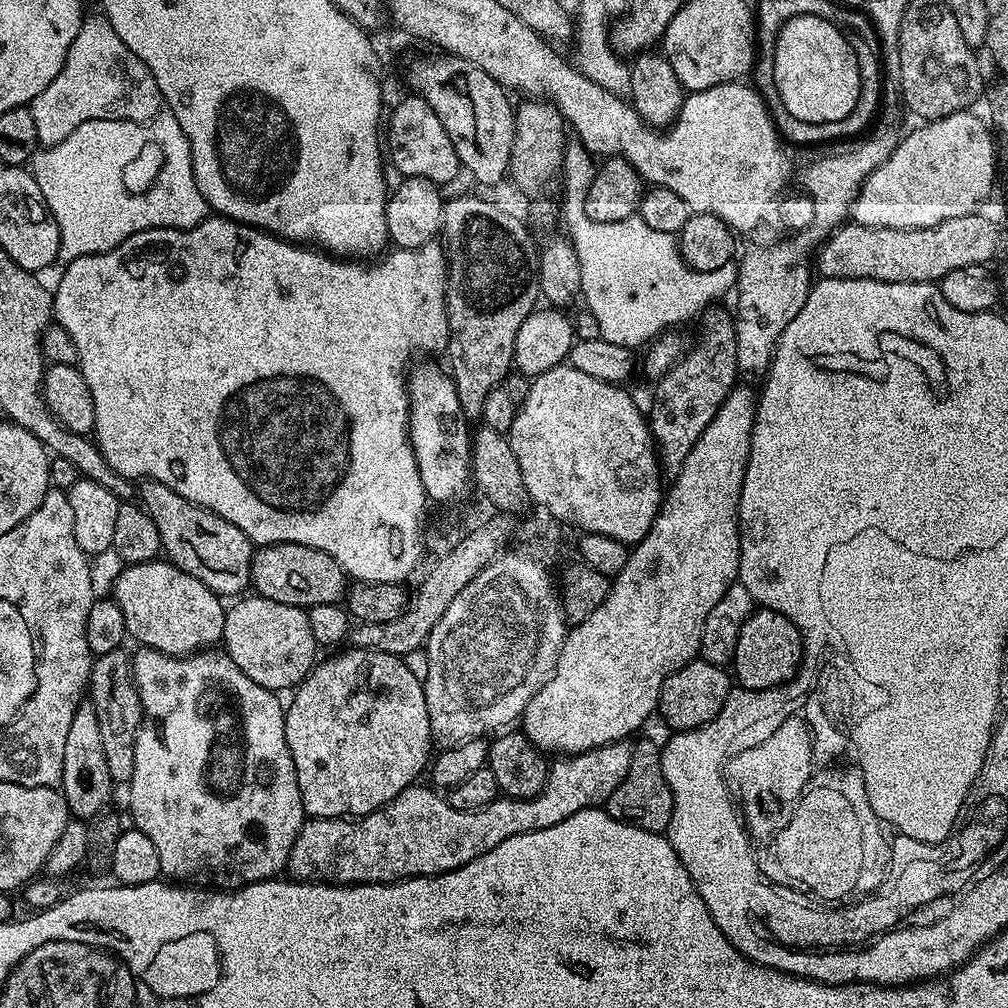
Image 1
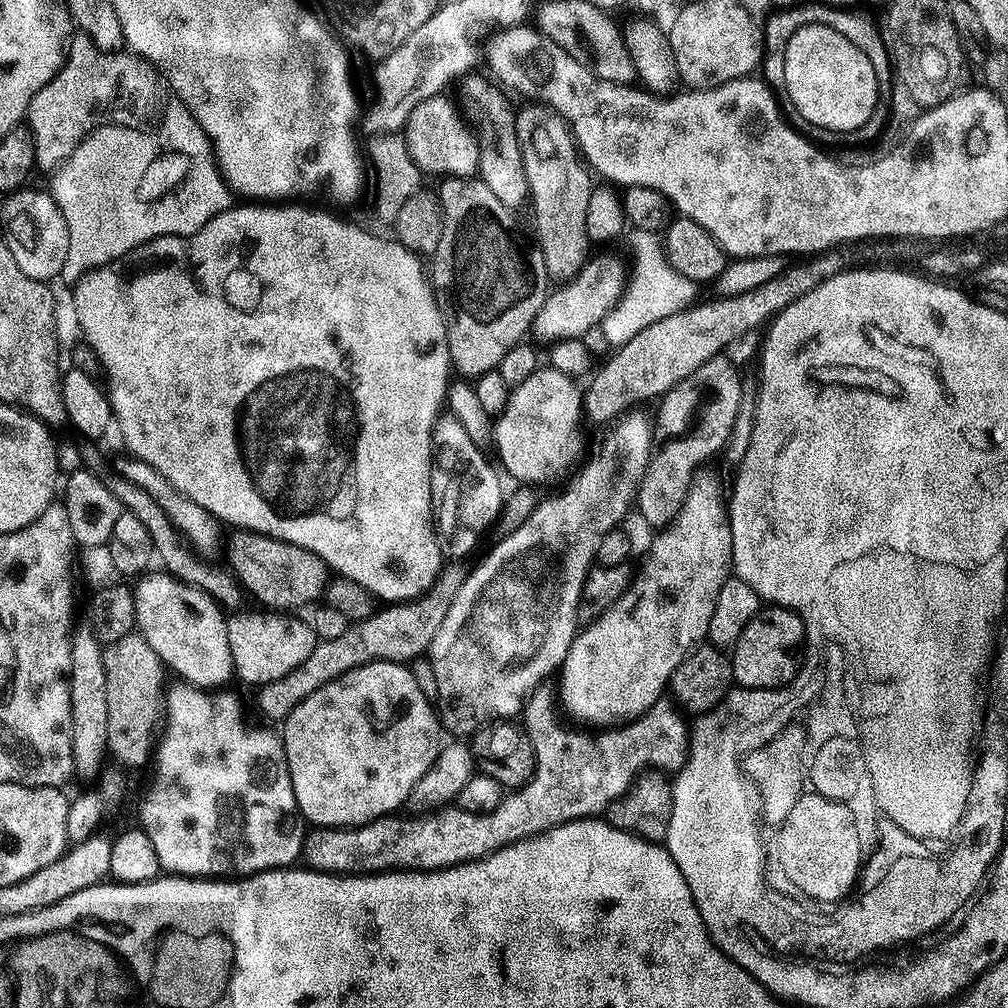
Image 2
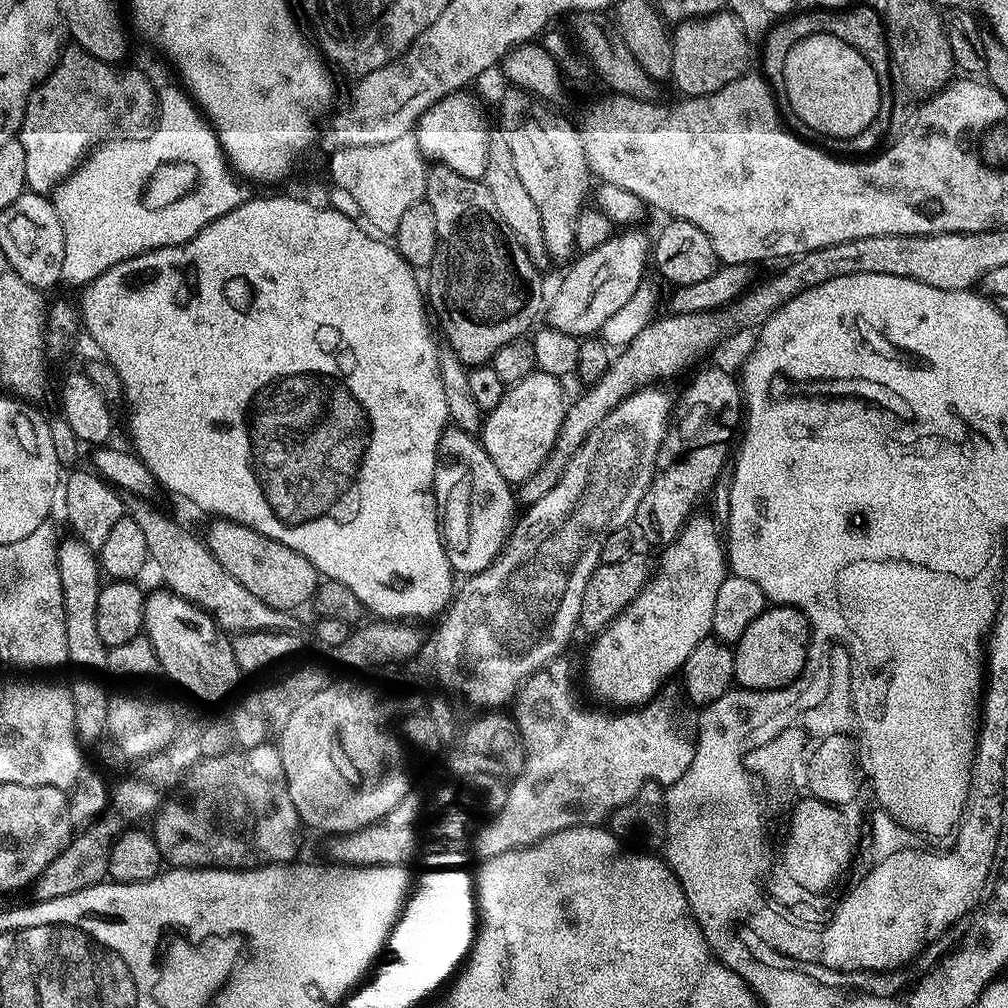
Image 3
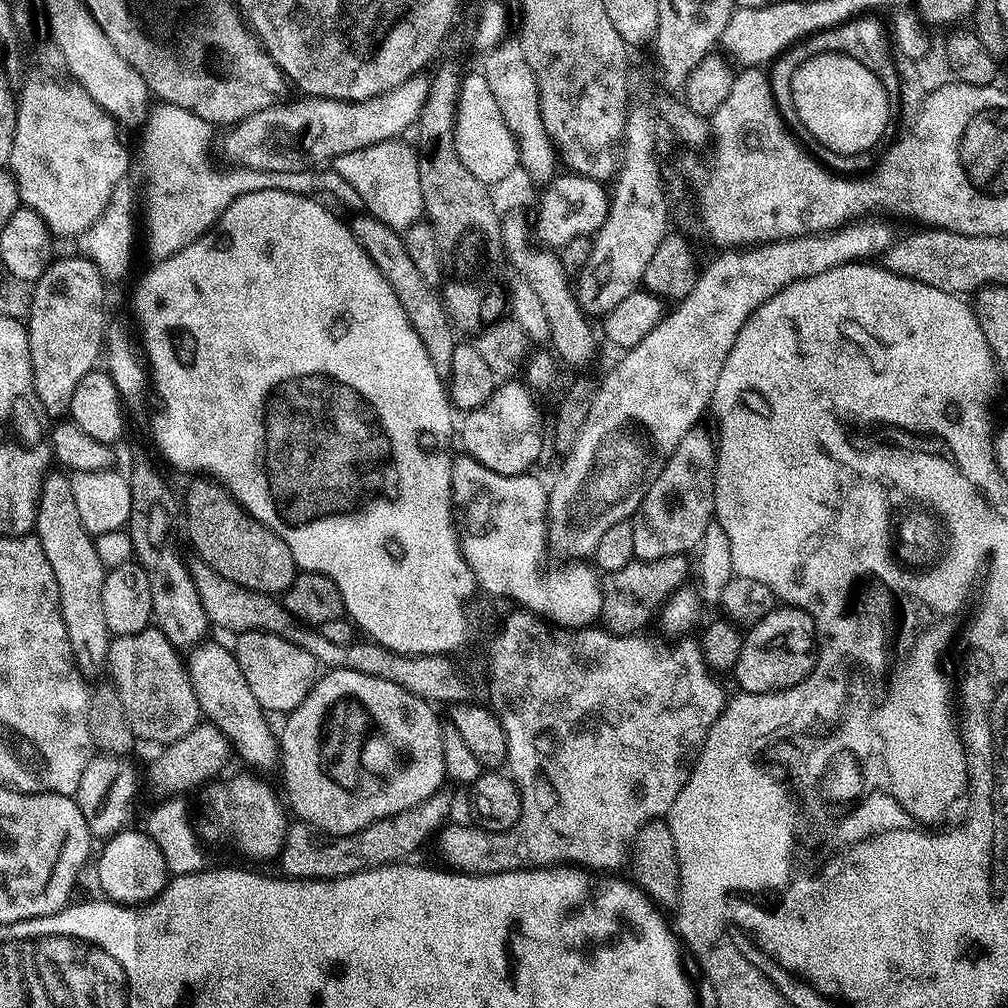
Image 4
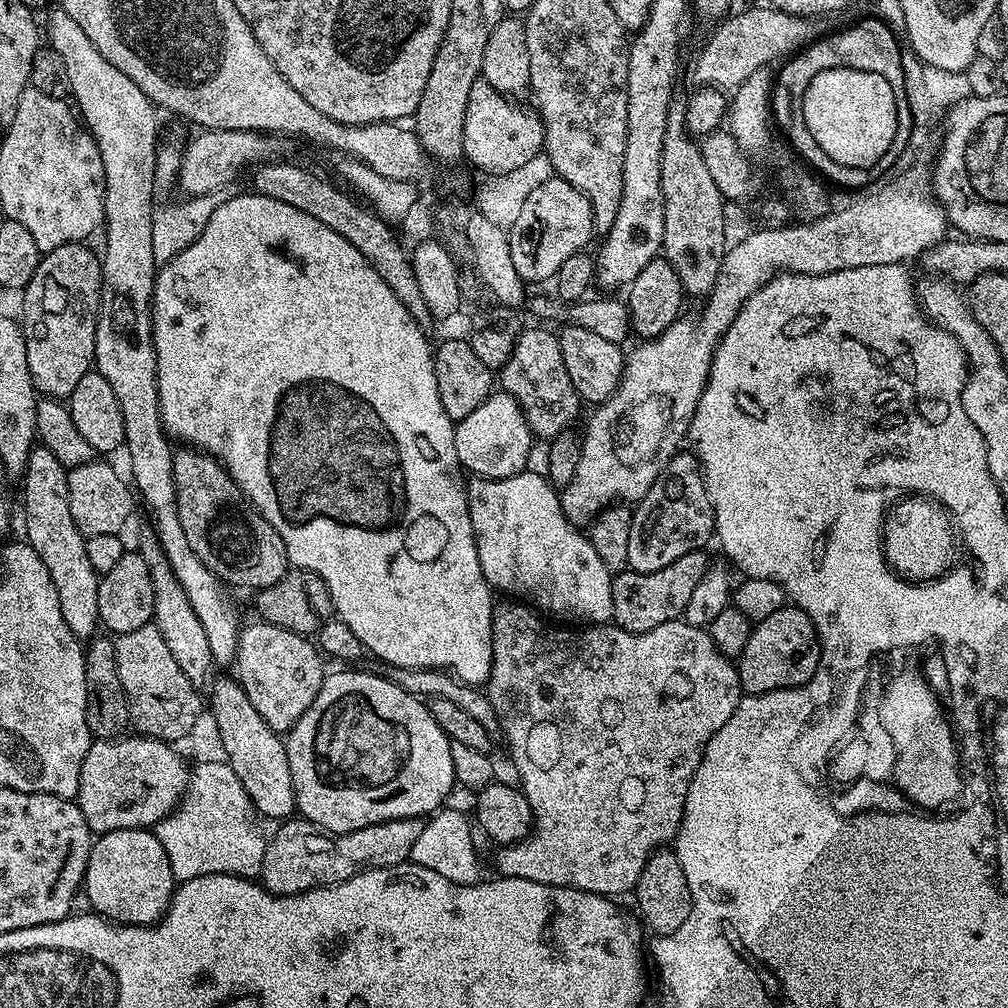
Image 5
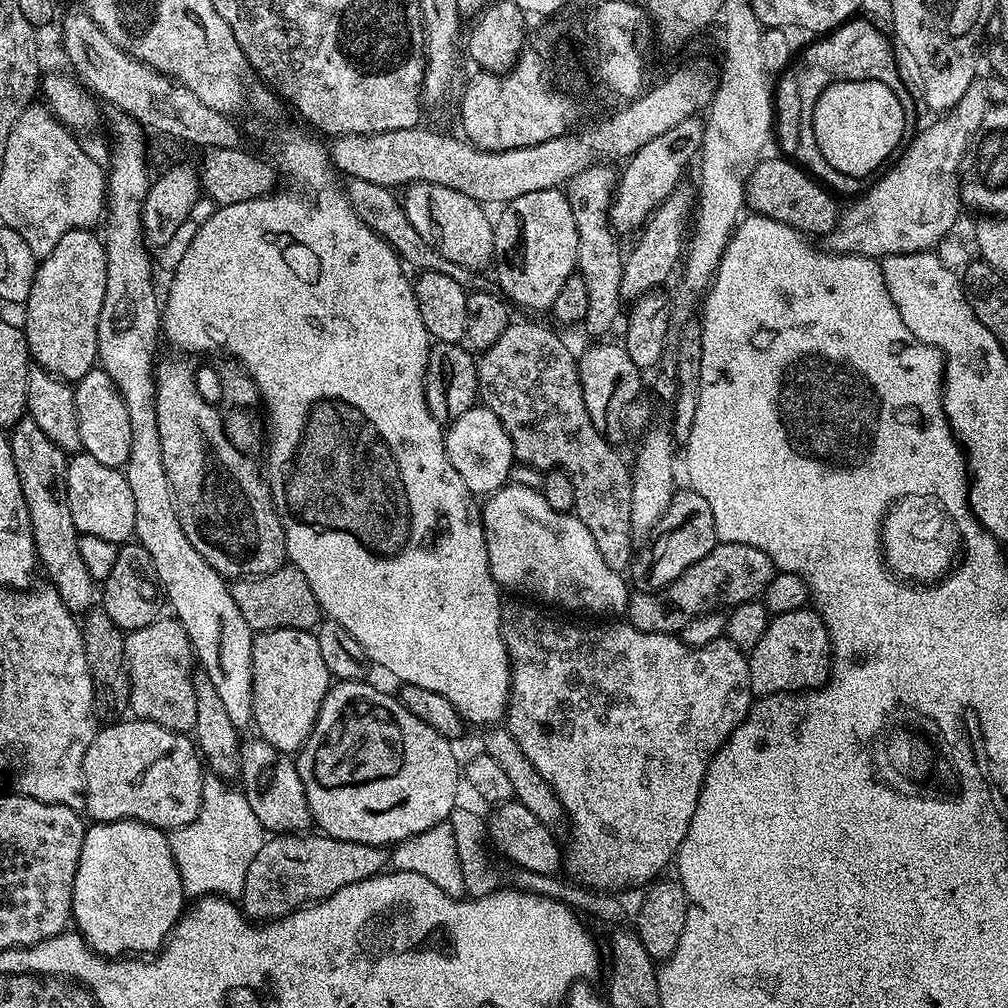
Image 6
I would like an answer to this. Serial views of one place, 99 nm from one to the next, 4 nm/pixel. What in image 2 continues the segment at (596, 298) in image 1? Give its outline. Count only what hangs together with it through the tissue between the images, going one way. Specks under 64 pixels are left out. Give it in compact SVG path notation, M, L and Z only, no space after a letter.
M636 230L631 234L632 270L630 266L620 300L606 313L602 321L604 336L612 346L630 342L630 338L634 338L638 330L646 330L650 322L658 322L656 316L666 318L664 312L668 312L668 280L680 280L682 276L670 266L664 254L663 243L653 233Z

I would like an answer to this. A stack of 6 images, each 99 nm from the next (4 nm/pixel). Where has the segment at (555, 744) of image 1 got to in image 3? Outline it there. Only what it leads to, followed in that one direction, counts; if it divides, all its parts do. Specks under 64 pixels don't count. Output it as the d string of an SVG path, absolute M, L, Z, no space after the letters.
M694 518L685 525L670 544L663 545L664 552L658 556L658 567L647 586L622 610L610 624L595 637L590 652L590 680L597 692L612 702L626 706L628 702L640 704L650 700L665 687L672 675L683 669L690 650L698 646L712 631L714 602L718 598L718 586L722 586L726 575L726 548L716 537L716 528L708 520Z

